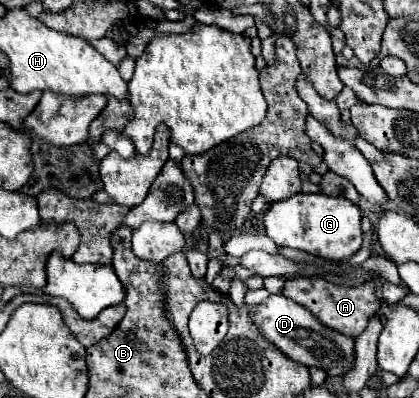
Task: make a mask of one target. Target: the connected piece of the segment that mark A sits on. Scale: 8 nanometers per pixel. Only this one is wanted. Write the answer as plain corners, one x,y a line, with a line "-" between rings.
290,278
286,280
282,294
308,308
328,328
338,330
346,336
360,336
370,316
382,306
380,298
376,296
376,284
372,280
360,286
346,286
346,284
332,284
326,278

